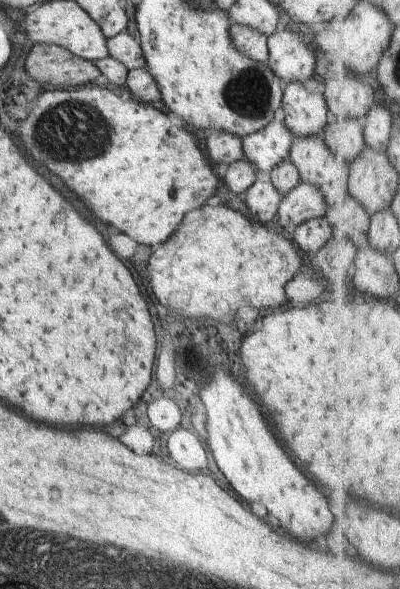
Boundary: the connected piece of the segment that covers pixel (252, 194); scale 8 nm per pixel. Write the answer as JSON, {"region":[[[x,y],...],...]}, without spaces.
{"region":[[[268,178],[256,179],[253,185],[246,189],[244,198],[251,220],[273,225],[283,196]]]}

